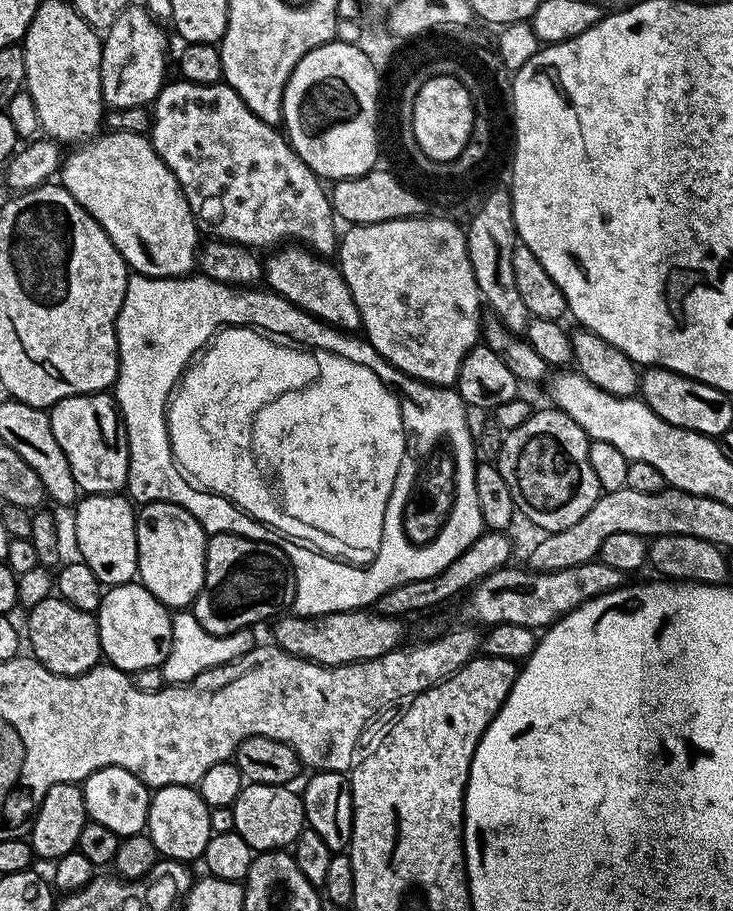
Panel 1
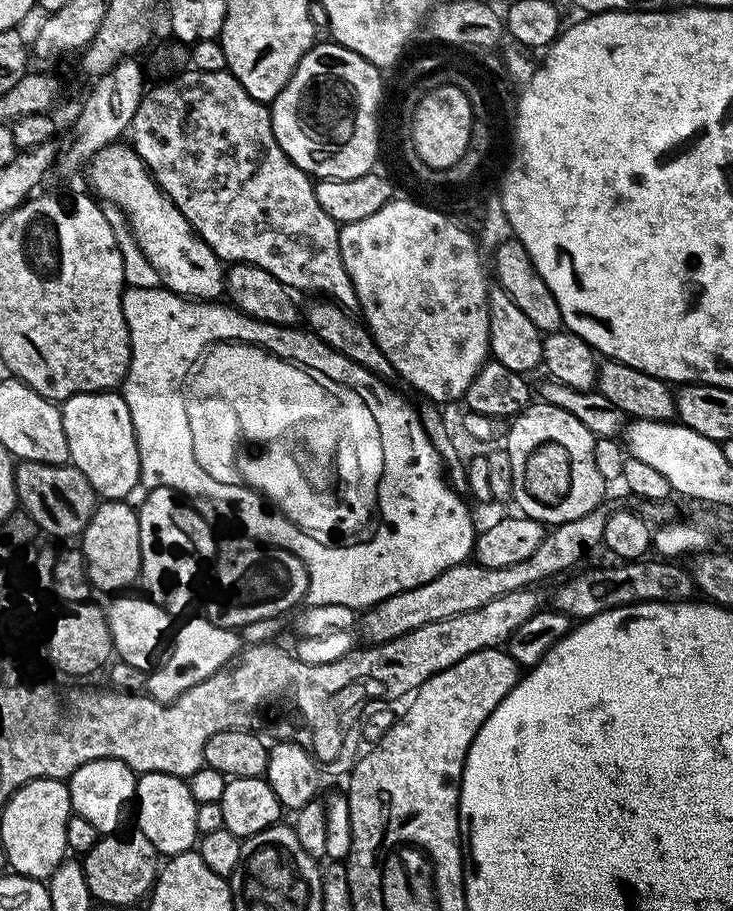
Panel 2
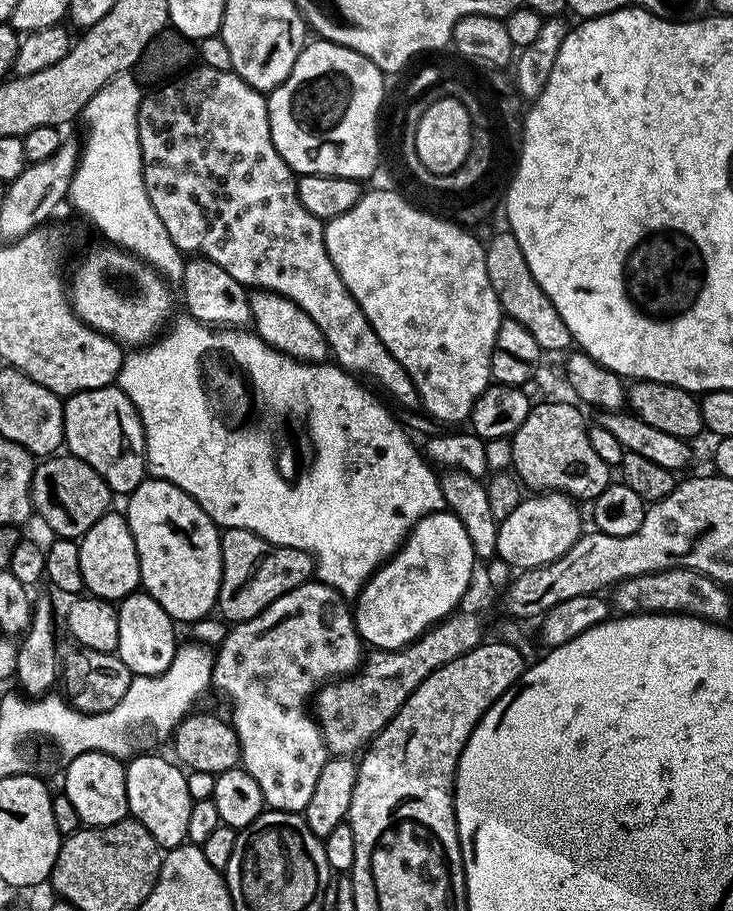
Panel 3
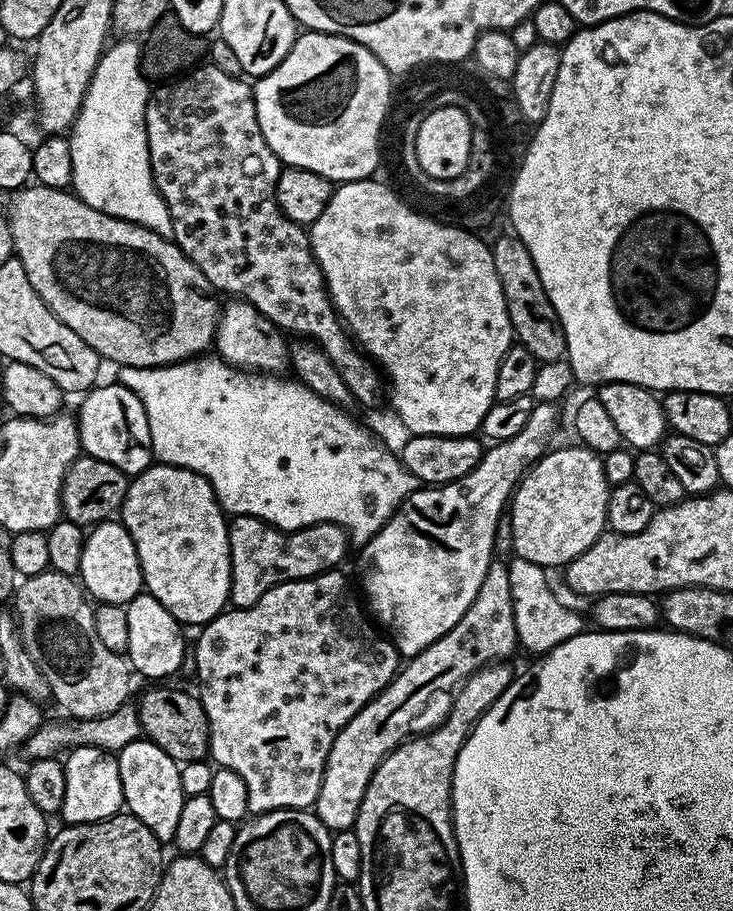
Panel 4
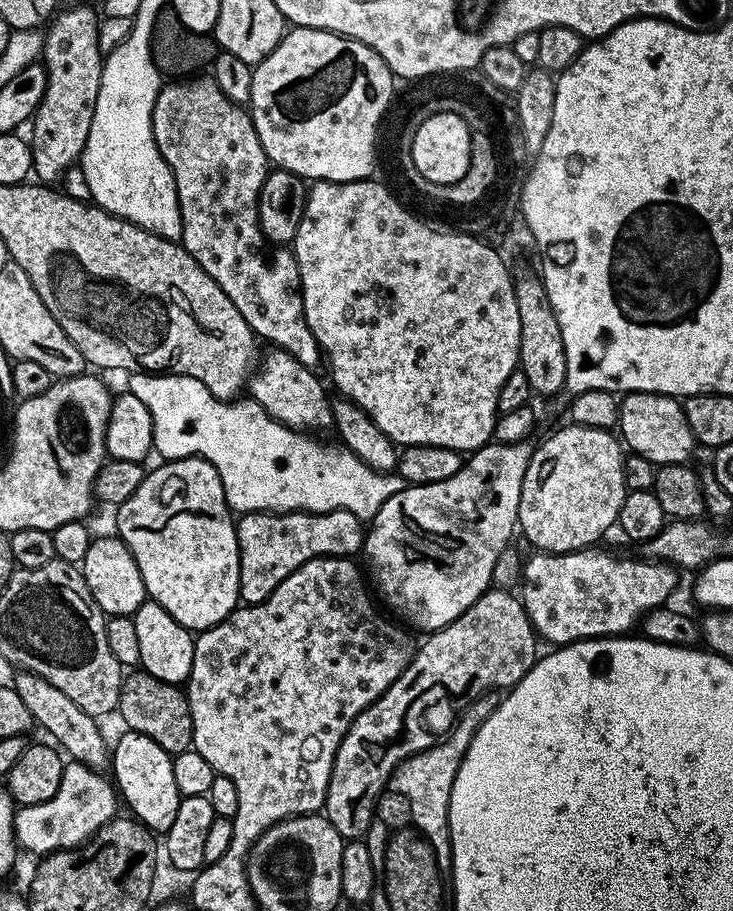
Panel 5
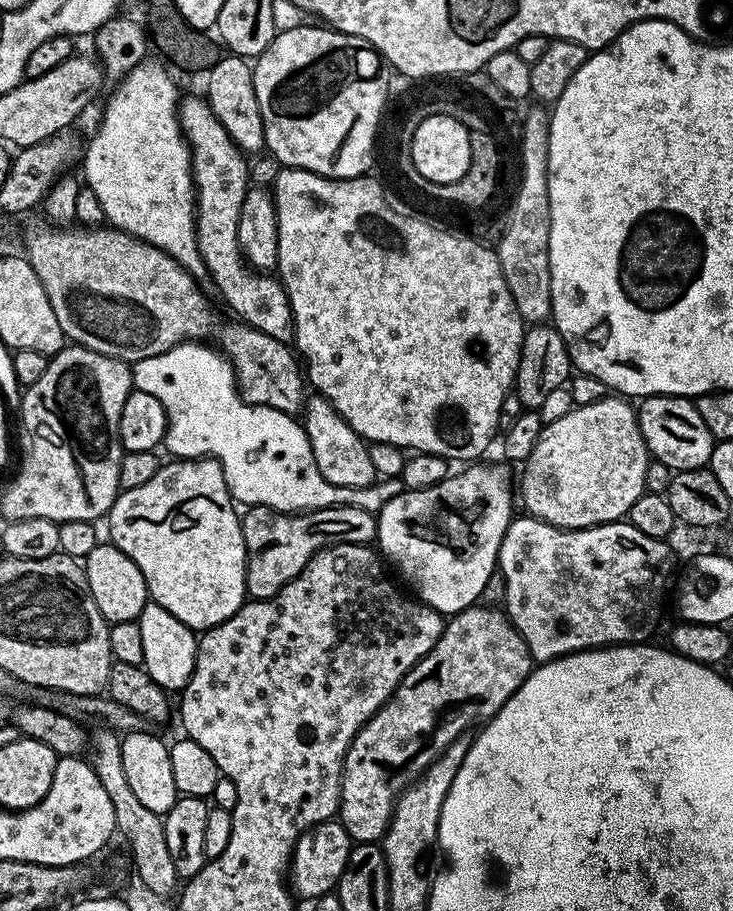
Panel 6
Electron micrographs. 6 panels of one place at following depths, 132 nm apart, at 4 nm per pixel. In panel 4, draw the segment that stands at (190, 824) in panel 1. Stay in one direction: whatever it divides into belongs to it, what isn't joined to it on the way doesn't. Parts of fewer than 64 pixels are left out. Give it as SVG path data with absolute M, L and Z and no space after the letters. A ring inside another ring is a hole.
M147 738L135 740L121 748L116 761L127 811L137 816L161 842L171 842L186 799L182 790L180 765L170 758L170 754L166 754L166 750Z

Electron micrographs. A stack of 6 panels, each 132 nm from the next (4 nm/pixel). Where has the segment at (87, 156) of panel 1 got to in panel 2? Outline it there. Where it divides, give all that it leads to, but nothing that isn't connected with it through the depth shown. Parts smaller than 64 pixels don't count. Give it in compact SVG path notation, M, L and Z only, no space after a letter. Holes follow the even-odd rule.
M124 142L107 144L92 157L87 172L92 183L91 191L101 201L108 200L104 202L119 208L128 217L128 227L136 238L136 245L142 254L146 254L150 266L158 270L163 287L180 296L205 302L219 301L225 295L225 265L192 229L190 222L186 222L175 202L156 185L156 179L135 148Z

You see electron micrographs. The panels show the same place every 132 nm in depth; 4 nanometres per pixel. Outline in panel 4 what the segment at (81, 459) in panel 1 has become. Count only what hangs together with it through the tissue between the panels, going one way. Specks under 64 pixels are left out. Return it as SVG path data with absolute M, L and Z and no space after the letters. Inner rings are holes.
M102 384L93 387L80 404L78 423L81 449L102 462L110 462L110 466L118 466L118 470L122 470L129 478L135 478L154 463L146 410L140 399L124 384Z

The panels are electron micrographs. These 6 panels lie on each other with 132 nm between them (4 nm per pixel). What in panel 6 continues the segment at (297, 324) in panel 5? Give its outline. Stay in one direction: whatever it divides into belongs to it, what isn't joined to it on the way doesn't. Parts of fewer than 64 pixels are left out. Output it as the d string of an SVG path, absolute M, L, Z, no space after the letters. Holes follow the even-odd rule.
M203 95L188 96L179 101L178 115L180 130L188 143L188 152L192 155L192 187L196 189L196 241L202 254L204 265L208 268L210 280L216 283L220 296L237 312L239 319L250 328L257 328L262 334L270 334L270 338L285 342L293 339L292 311L284 285L275 275L253 270L244 259L238 242L238 214L242 214L242 198L246 198L250 181L248 181L248 164L245 153L240 151L235 142L226 134L222 122L214 114Z

